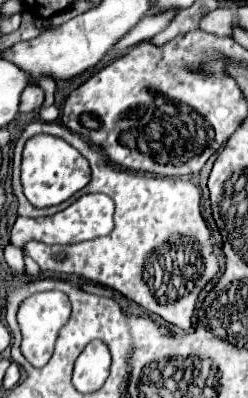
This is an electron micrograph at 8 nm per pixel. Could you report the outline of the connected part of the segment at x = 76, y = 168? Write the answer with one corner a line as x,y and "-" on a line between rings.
39,134
39,136
33,136
31,140
27,140
25,150
23,150
21,170
23,170
23,176
21,176
23,192
25,192
27,200
37,208
47,208
47,206
65,202
75,192
85,188
91,180
89,162
75,148
71,148
65,140
47,136
47,134

